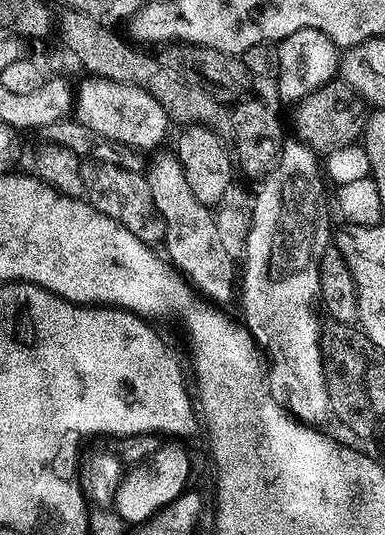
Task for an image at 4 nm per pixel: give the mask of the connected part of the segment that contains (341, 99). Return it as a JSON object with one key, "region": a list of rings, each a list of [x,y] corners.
{"region":[[[334,78],[319,86],[302,100],[296,101],[293,112],[293,128],[296,139],[318,154],[328,154],[343,147],[358,143],[365,131],[367,105],[350,84]]]}

